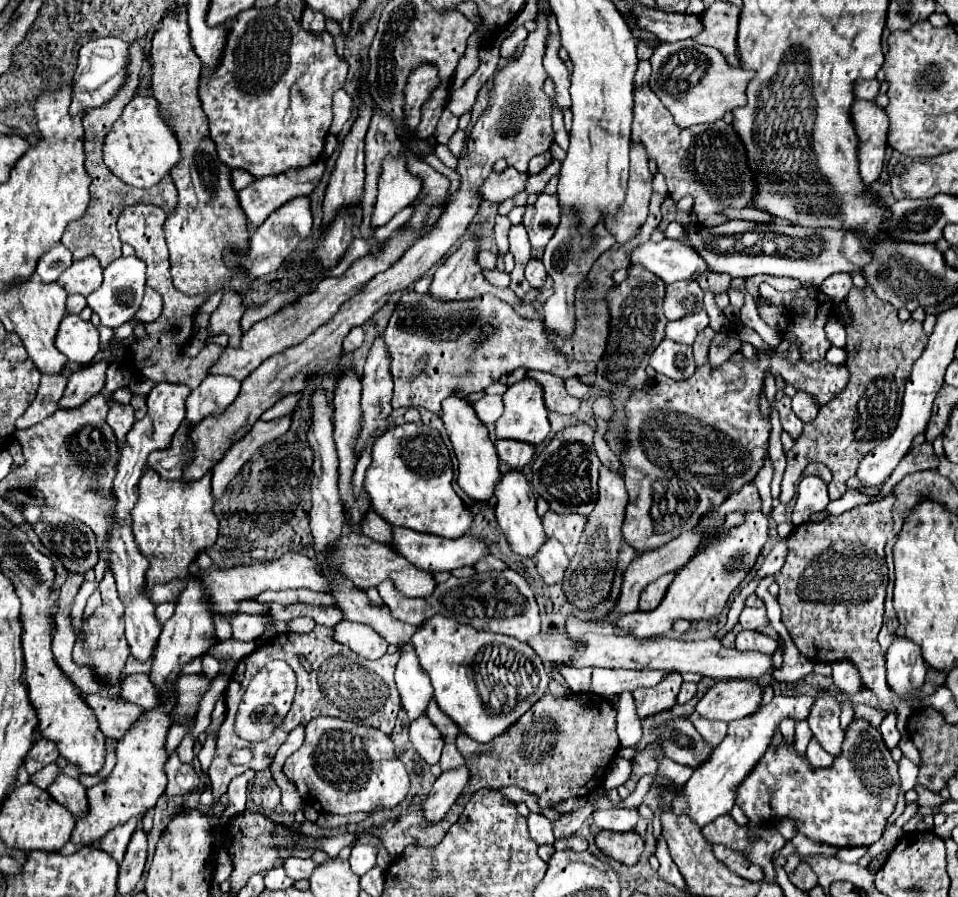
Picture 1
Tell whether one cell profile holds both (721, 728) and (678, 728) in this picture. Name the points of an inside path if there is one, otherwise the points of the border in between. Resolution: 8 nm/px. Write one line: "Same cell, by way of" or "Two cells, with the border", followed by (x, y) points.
Two cells, with the border (686, 717), (701, 734), (701, 737), (714, 748)

